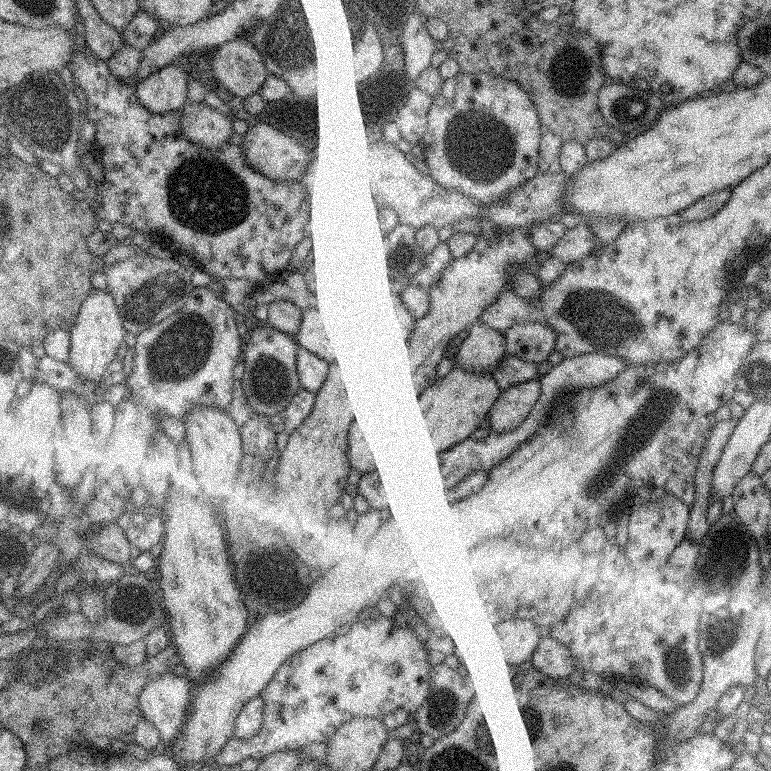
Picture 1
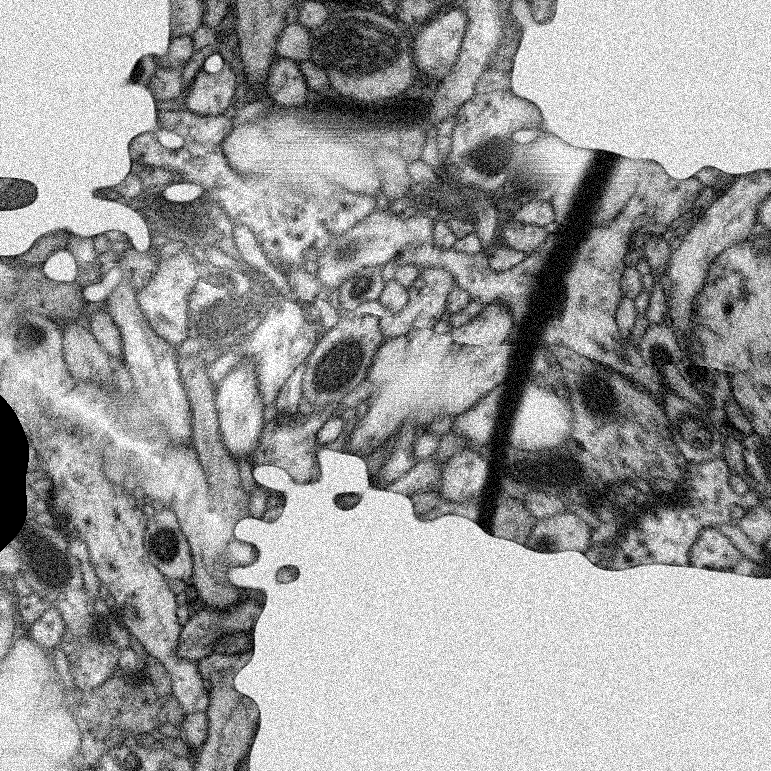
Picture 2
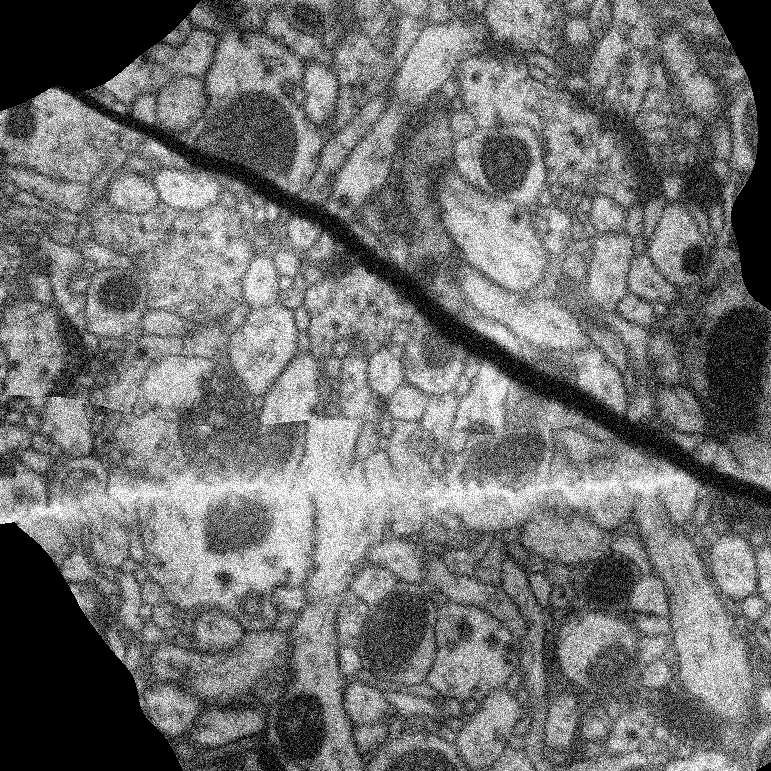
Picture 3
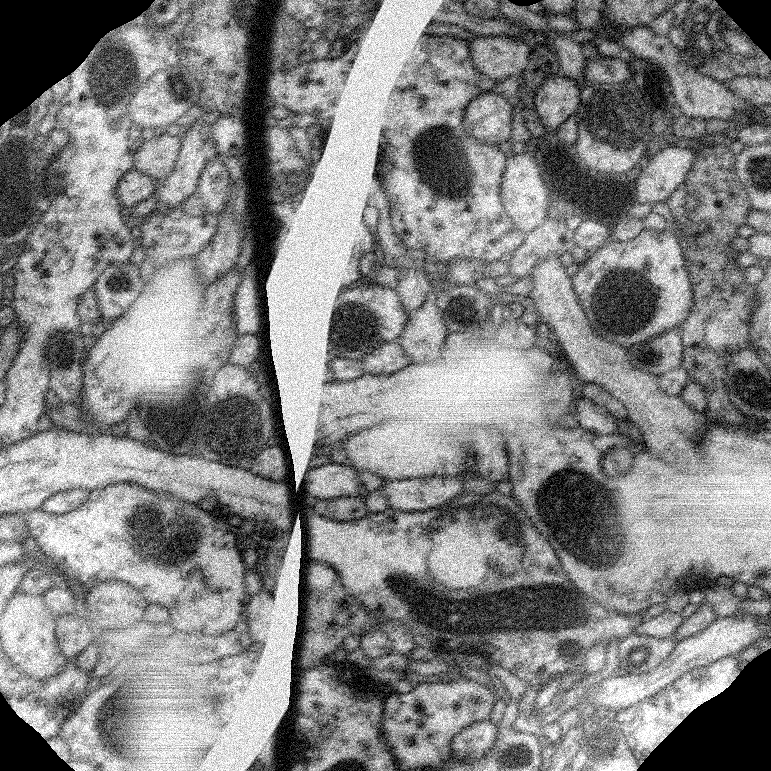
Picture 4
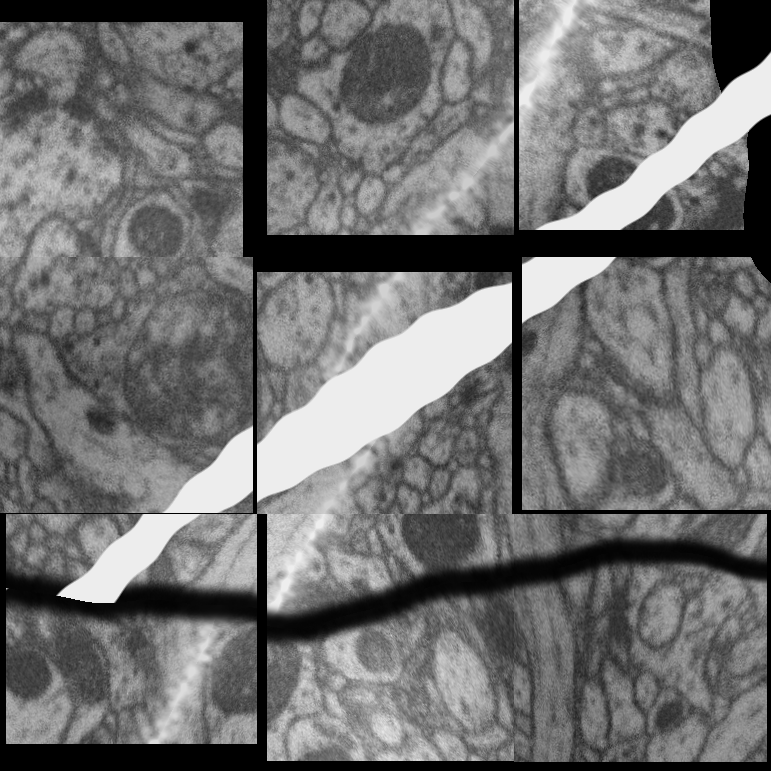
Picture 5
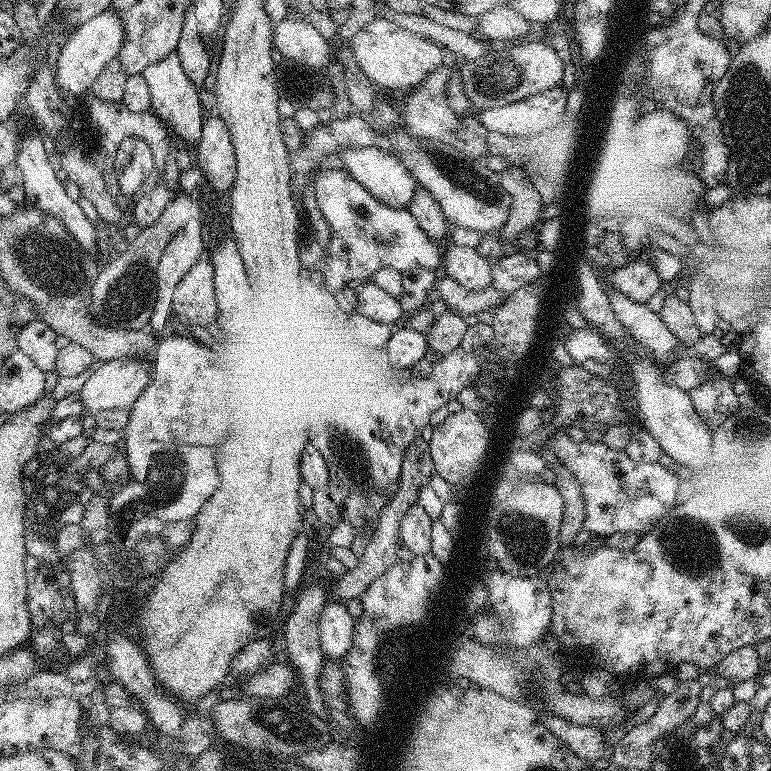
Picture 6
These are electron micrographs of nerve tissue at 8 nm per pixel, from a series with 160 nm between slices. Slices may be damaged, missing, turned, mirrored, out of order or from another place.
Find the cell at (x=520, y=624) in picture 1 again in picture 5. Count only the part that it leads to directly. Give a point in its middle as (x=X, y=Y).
(x=297, y=118)

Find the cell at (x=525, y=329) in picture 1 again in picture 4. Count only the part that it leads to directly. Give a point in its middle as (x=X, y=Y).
(x=491, y=449)

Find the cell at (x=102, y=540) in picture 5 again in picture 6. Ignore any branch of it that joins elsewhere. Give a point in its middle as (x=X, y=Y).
(x=635, y=282)

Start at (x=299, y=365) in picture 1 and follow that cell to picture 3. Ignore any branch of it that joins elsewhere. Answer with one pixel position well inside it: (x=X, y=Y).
(x=383, y=378)

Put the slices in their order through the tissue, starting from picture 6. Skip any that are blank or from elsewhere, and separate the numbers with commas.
6, 5, 3, 2, 4, 1

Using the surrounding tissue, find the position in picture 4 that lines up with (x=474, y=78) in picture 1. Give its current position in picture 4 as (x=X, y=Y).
(x=667, y=248)

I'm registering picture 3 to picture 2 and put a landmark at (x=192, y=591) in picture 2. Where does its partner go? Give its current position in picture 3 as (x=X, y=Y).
(x=451, y=133)

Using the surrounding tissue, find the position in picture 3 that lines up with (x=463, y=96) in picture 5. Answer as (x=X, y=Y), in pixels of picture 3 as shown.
(x=338, y=134)

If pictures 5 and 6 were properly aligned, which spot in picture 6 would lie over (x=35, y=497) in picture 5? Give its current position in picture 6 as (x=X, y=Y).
(x=693, y=327)

